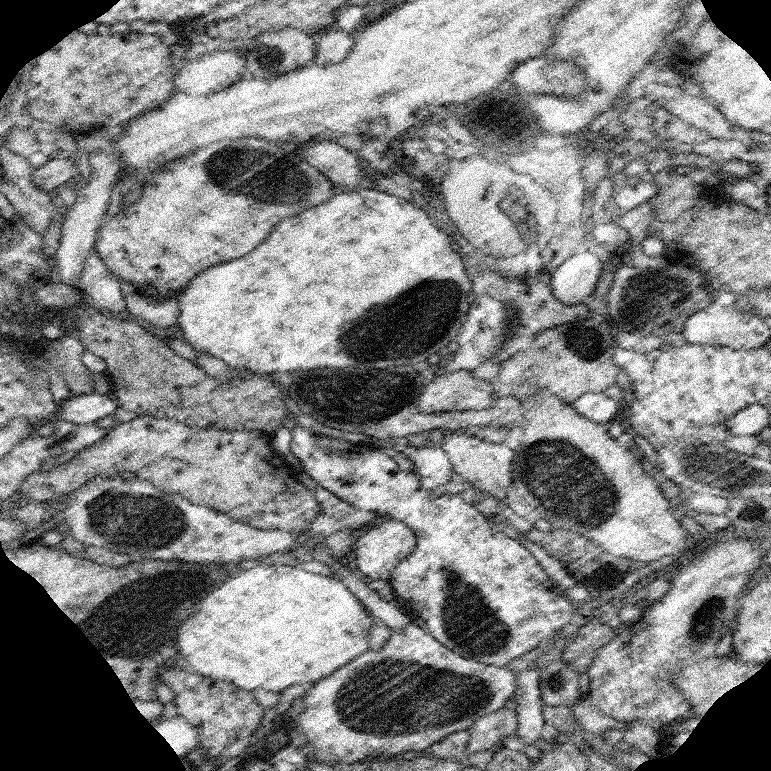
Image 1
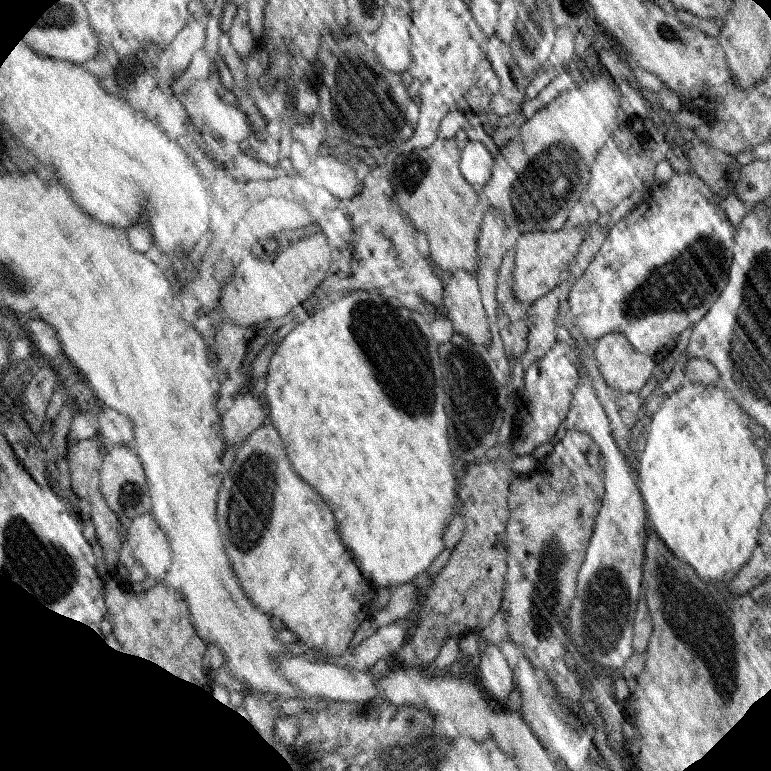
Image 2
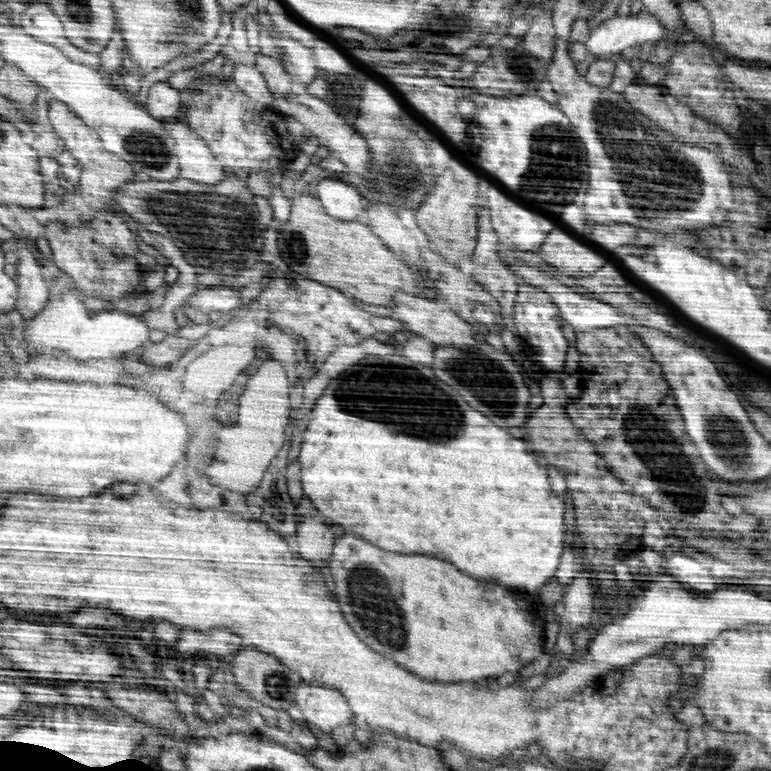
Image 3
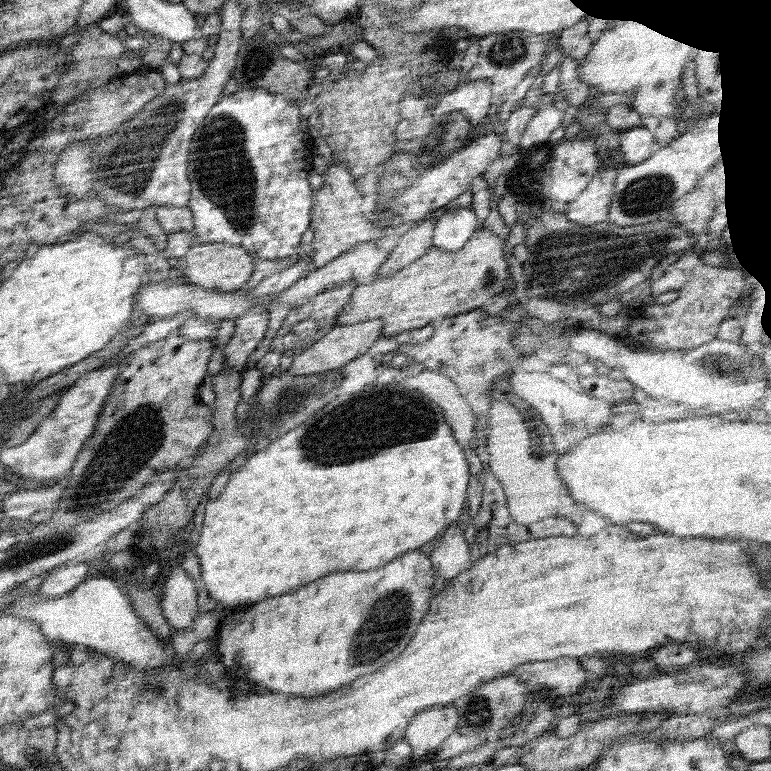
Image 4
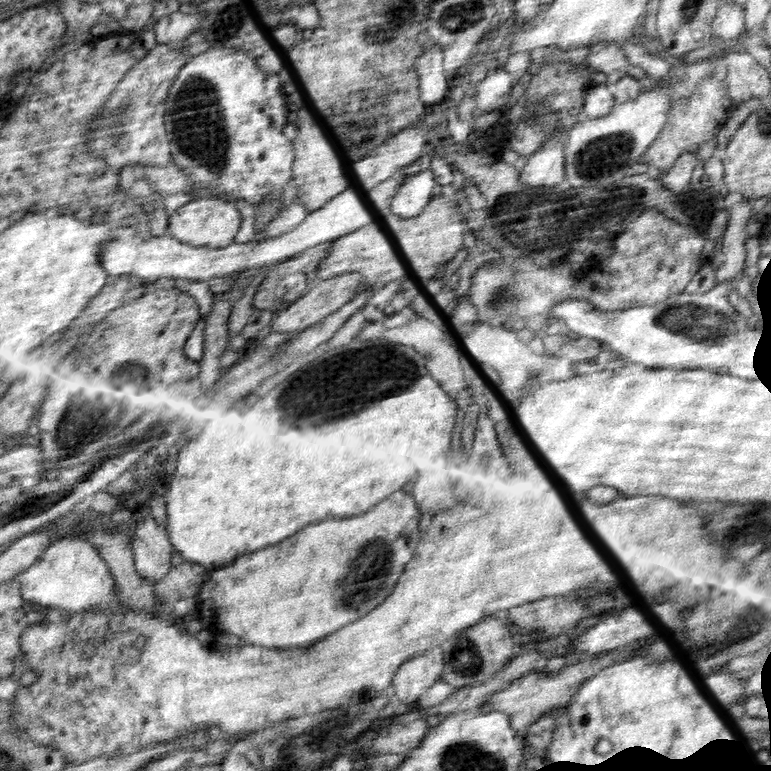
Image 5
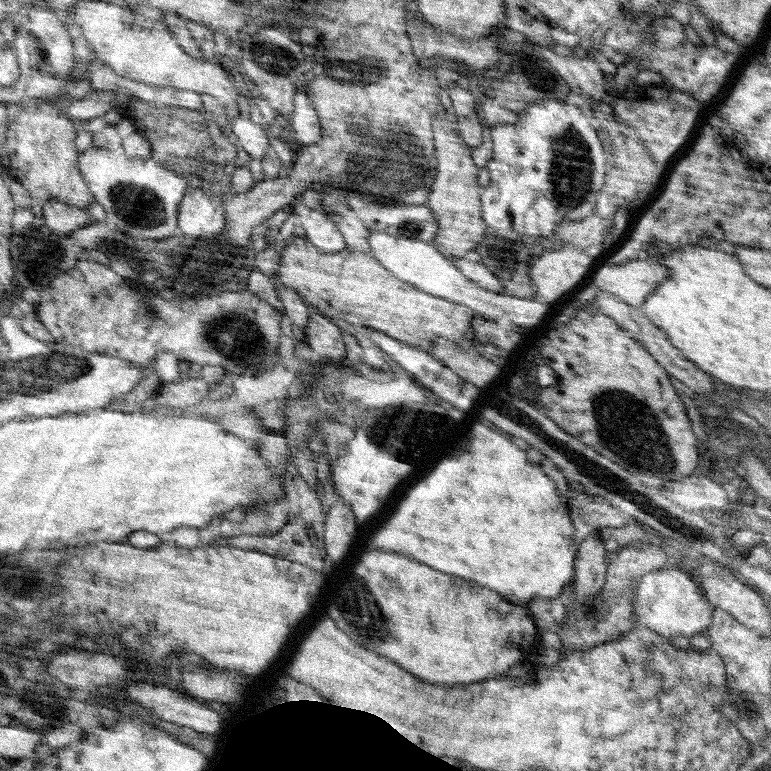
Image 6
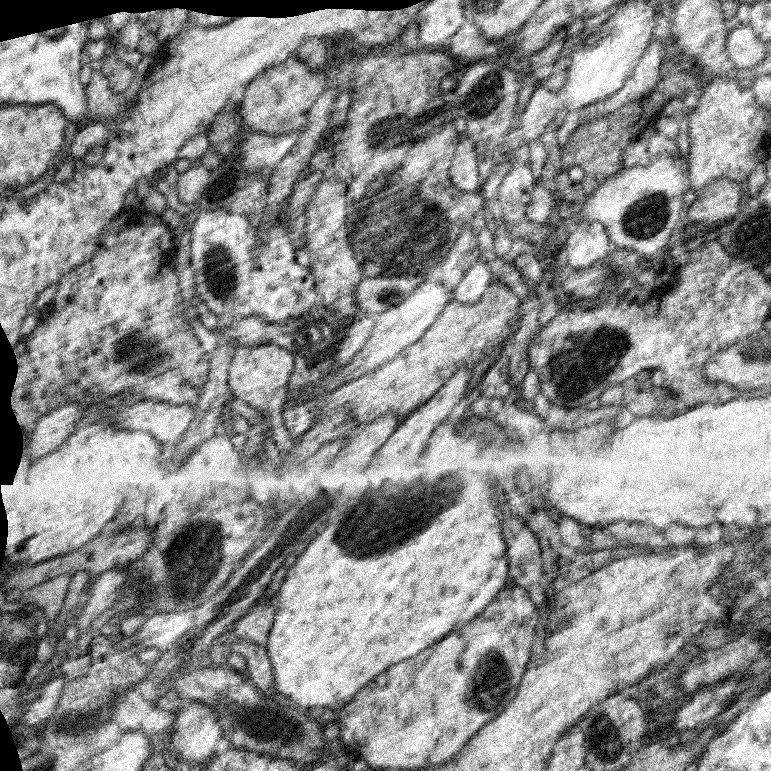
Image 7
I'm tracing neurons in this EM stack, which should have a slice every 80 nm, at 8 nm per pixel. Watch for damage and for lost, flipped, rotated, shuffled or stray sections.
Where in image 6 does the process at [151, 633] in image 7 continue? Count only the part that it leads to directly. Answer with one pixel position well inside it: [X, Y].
[700, 492]

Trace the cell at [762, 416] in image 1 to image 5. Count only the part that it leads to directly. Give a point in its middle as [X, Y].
[490, 87]

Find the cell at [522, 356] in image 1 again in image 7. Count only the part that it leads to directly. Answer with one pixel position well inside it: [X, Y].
[462, 333]

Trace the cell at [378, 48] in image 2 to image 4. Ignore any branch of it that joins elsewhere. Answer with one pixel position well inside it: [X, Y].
[592, 207]

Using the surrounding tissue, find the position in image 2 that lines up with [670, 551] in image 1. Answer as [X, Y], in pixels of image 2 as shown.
[613, 77]

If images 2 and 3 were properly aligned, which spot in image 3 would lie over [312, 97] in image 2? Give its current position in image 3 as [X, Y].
[164, 257]

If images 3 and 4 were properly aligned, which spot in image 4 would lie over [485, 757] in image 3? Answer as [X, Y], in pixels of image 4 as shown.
[262, 768]

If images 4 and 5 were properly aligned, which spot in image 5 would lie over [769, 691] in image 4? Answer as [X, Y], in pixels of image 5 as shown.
[726, 645]

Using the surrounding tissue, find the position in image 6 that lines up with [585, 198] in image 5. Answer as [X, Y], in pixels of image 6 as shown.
[154, 243]

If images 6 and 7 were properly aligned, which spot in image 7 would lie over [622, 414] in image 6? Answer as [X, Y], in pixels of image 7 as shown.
[199, 544]

